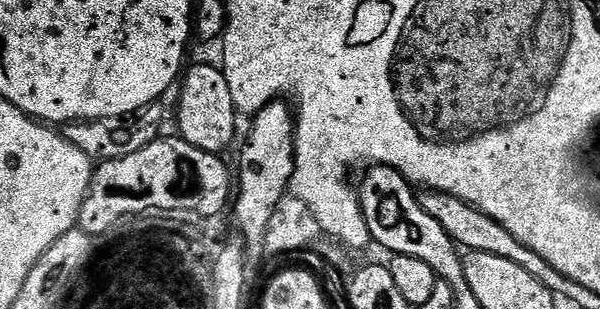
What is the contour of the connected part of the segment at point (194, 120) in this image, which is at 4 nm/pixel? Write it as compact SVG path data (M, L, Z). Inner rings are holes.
M202 63L185 72L182 82L182 96L178 101L176 115L178 115L177 134L188 145L196 145L196 149L225 152L225 147L234 139L234 130L238 127L240 116L234 110L232 89L228 89L228 81L224 73L217 66L209 67Z

